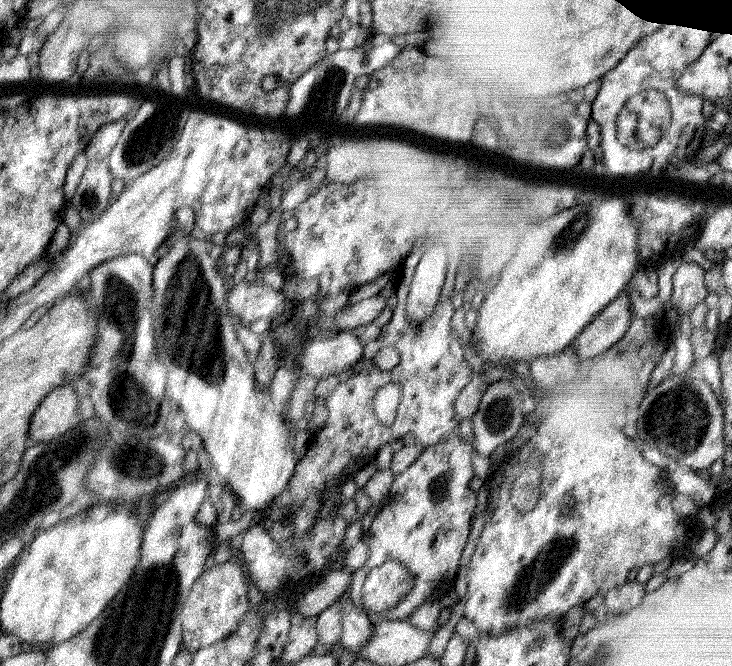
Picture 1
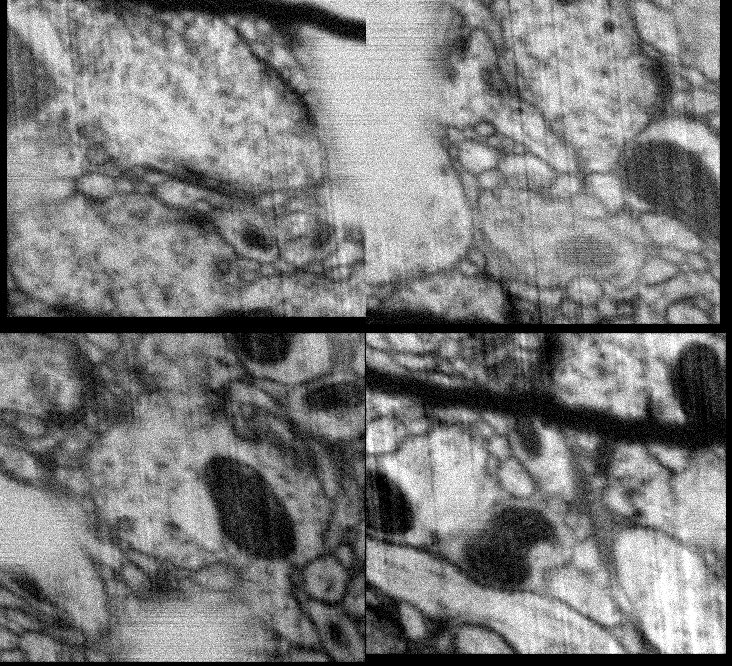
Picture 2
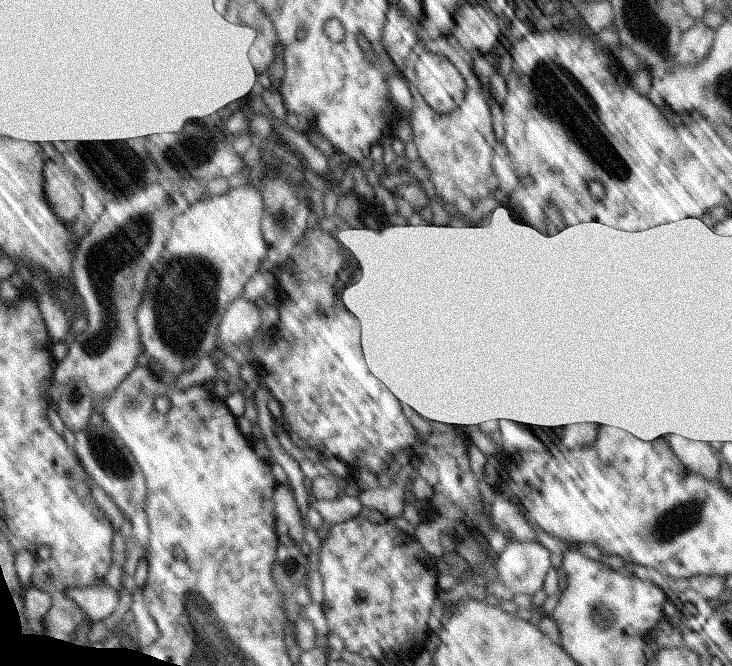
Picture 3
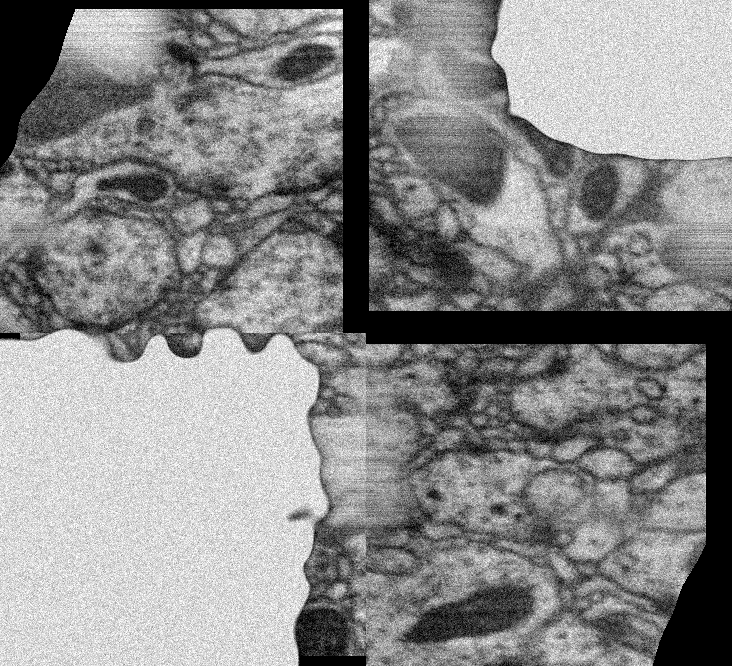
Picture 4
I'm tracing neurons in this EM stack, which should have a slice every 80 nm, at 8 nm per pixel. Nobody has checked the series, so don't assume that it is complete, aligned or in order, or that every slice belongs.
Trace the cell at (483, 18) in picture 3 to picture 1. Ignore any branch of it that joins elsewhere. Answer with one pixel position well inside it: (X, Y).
(392, 644)

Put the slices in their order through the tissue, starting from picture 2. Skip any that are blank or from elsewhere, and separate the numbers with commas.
2, 3, 4, 1

